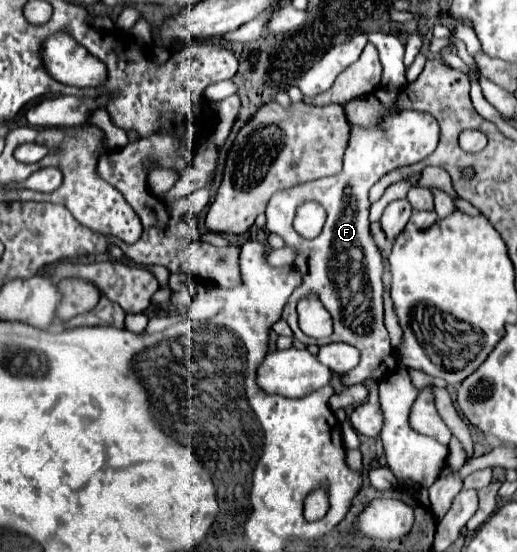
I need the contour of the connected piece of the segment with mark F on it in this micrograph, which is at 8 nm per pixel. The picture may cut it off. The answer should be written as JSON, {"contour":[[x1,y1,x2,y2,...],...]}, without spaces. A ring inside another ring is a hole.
{"contour":[[416,111,384,115,378,125,352,127,350,141,344,153,344,167,340,175,316,179,316,181,280,191,270,199,266,207,266,219,268,219,266,229,280,235,286,247,298,251,294,267,302,275,302,283,290,295,281,317,286,319,292,329,294,339,302,341,304,345,310,345,314,343,314,339,306,337,298,328,296,303,300,297,304,297,310,291,322,297,324,307,328,309,334,321,334,333,324,341,326,343,342,341,342,343,354,345,360,351,358,367,354,367,352,371,340,377,344,387,362,383,366,379,382,381,396,367,396,353,394,353,394,347,390,345,390,337,384,327,384,307,382,307,384,261,370,233,368,191,388,171,396,167,420,163,422,159,432,155,434,149,438,147,438,135,440,135,438,121,430,113,416,113],[310,199,318,201,328,215,324,229,316,239,304,239,292,227,298,205]]}

